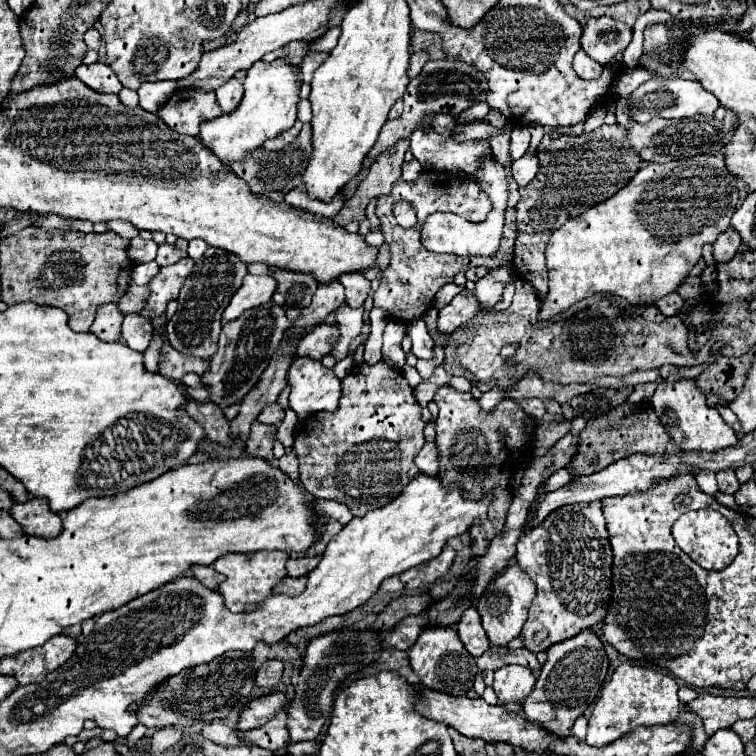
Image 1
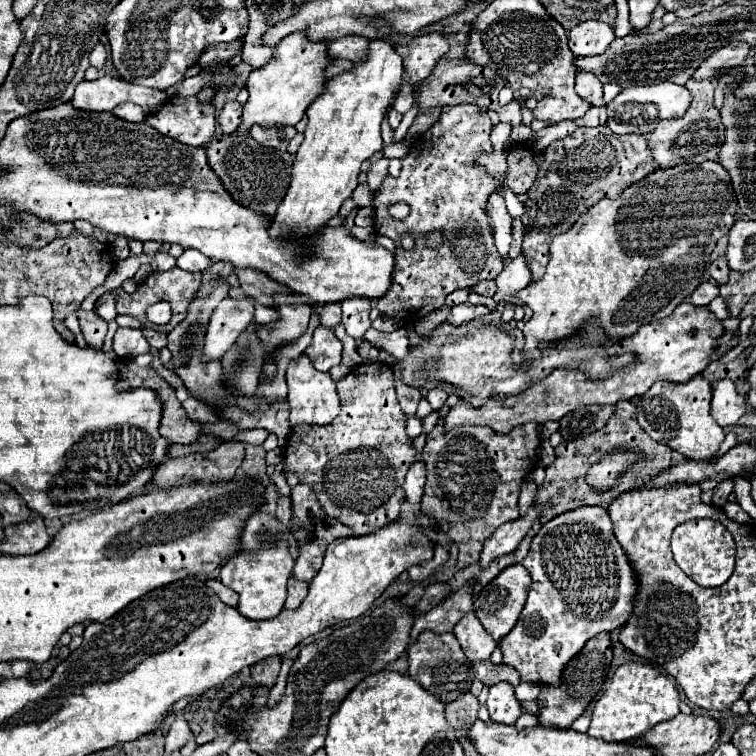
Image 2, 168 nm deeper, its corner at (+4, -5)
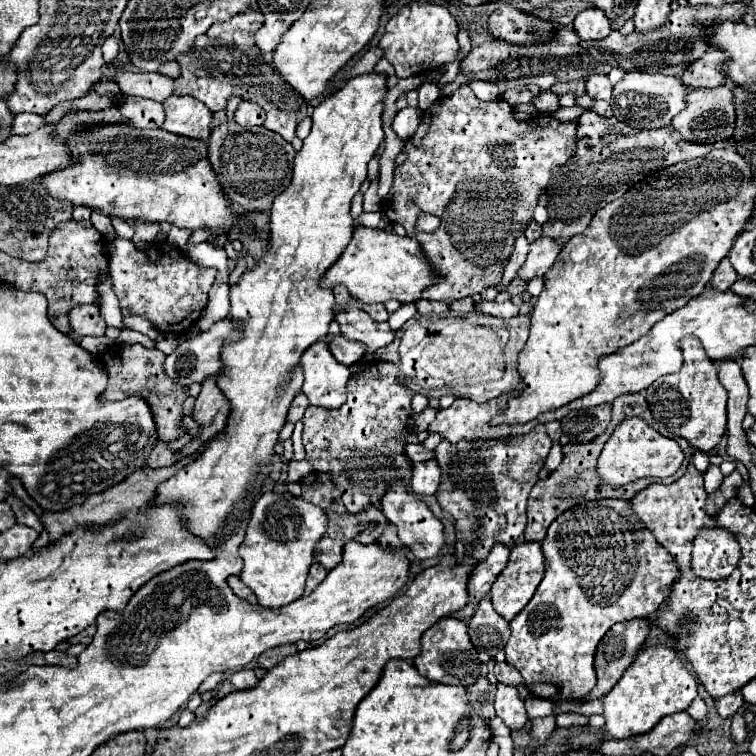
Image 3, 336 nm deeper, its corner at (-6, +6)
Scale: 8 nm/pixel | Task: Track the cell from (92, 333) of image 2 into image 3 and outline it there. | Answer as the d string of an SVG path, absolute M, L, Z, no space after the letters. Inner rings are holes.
M80 304L68 312L68 318L70 318L68 336L76 342L82 336L104 336L106 332L106 324L96 304Z

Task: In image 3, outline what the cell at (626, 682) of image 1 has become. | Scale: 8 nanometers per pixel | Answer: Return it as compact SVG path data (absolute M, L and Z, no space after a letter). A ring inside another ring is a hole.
M658 644L642 648L634 664L624 672L618 684L604 696L604 730L612 738L632 738L638 734L650 732L664 716L686 710L692 700L698 696L698 684L690 670L682 664L676 650L670 646Z

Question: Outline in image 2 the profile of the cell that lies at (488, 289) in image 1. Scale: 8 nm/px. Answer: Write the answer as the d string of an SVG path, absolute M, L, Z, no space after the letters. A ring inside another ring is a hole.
M518 255L516 259L508 261L502 269L502 273L494 279L496 281L496 293L492 295L492 299L498 303L498 301L504 301L504 297L512 295L512 293L518 293L522 291L532 279L530 279L530 271L526 267L526 261L524 261L524 255Z

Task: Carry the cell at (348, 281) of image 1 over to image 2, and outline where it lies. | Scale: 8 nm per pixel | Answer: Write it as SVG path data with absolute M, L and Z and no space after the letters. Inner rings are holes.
M350 297L340 301L342 307L342 323L348 331L348 335L352 335L356 341L360 341L364 337L364 333L372 327L372 321L368 317L370 313L370 299L366 297Z

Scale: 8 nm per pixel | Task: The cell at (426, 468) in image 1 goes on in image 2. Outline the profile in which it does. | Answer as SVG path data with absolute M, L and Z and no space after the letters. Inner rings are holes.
M416 461L404 481L404 491L406 491L406 501L410 503L420 503L422 493L424 493L424 483L426 483L426 463Z

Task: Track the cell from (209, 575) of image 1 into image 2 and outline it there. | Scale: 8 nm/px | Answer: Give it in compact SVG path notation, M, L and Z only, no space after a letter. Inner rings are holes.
M208 579L208 581L206 581L206 587L210 587L210 589L220 597L220 601L224 601L224 603L230 605L230 607L236 607L236 603L238 603L238 595L236 595L232 589L224 587L218 579Z

